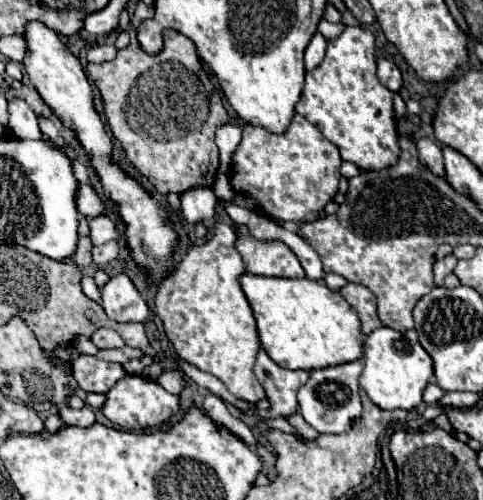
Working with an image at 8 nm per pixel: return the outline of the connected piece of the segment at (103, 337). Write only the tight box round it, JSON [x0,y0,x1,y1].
[92,329,124,349]

